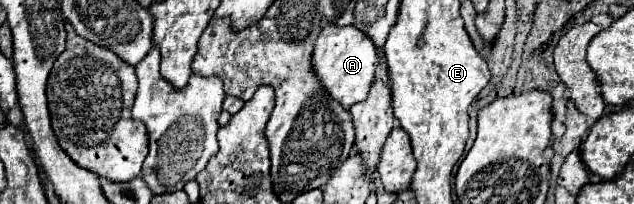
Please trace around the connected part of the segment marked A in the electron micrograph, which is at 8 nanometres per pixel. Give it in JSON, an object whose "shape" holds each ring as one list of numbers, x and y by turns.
{"shape":[[325,24,315,42,311,64,323,90,333,100,337,100,345,110,349,110,353,104,363,102,367,98,371,84,375,80,375,70,379,66,379,54,373,42,359,28,355,26,339,28,337,24]]}

